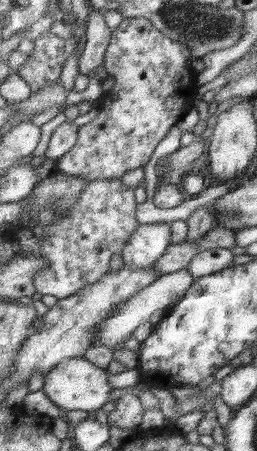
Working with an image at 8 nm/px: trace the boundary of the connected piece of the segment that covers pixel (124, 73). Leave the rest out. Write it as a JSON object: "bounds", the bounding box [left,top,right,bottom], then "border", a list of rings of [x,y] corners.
{"bounds":[56,18,200,181],"border":[[[130,18],[113,29],[113,37],[105,54],[105,66],[108,74],[115,79],[114,86],[98,102],[98,116],[86,125],[79,127],[79,140],[73,150],[56,162],[57,168],[67,176],[81,177],[86,181],[117,180],[129,170],[144,167],[156,146],[168,136],[172,126],[193,108],[194,102],[200,100],[196,93],[195,78],[192,69],[194,60],[191,50],[180,42],[160,32],[147,18]]]}

